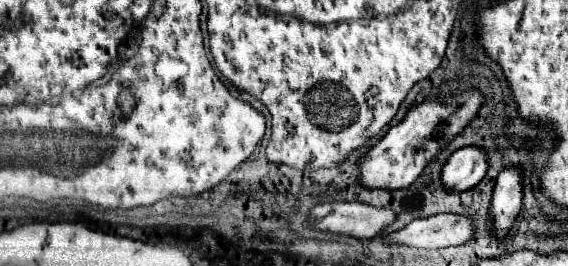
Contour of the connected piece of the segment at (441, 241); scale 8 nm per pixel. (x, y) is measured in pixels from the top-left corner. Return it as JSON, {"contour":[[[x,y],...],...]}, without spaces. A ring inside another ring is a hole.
{"contour":[[[441,213],[427,219],[411,221],[405,229],[395,231],[387,237],[387,241],[423,249],[465,245],[473,239],[475,239],[475,221],[471,217],[455,213]]]}

